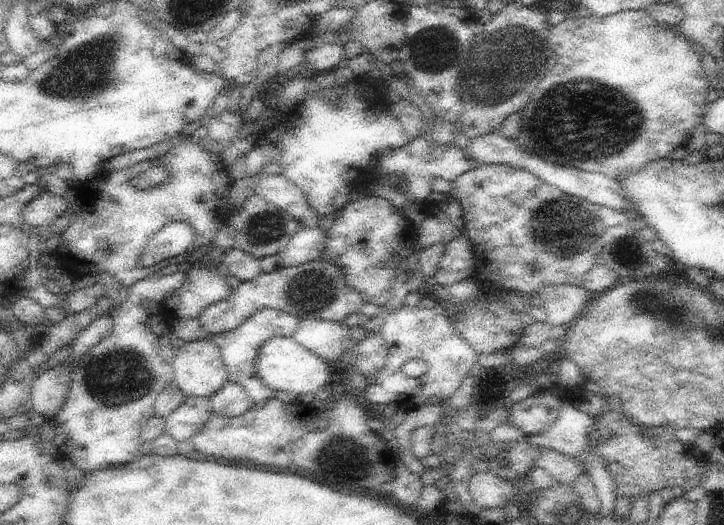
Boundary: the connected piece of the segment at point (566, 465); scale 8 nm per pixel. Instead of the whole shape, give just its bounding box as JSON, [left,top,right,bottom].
[533,447,582,488]

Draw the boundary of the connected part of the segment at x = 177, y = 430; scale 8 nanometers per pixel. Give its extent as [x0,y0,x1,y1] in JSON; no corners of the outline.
[165,396,212,444]

